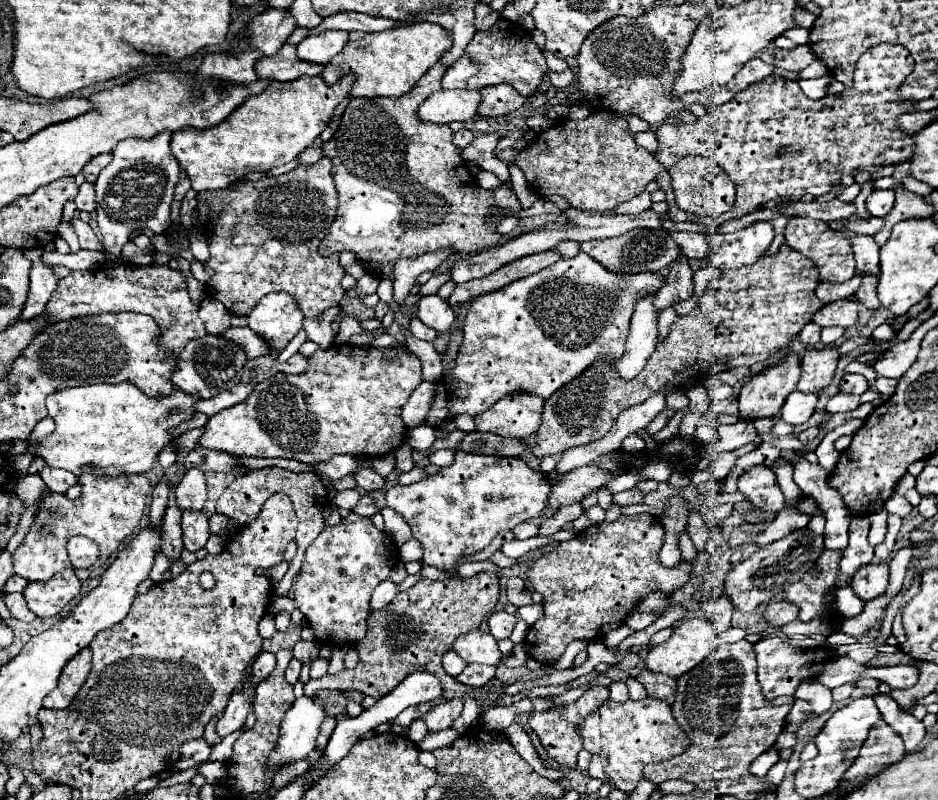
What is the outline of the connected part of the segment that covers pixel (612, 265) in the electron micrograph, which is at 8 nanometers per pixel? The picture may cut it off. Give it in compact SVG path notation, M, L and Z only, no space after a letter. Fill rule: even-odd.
M633 229L613 239L591 239L581 243L581 251L603 263L615 273L639 273L639 271L661 271L681 257L679 245L671 239L667 229Z

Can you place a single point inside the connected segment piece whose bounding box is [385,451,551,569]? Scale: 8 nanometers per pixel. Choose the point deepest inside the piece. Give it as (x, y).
(457, 512)

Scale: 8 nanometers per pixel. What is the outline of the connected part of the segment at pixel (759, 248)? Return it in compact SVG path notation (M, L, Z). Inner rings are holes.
M765 221L753 223L747 229L735 233L707 235L707 241L711 245L709 257L719 271L743 267L762 257L774 236L773 227Z

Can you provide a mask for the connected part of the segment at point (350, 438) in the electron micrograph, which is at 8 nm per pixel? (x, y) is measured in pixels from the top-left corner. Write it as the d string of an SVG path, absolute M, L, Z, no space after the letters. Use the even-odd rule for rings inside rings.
M337 345L329 349L317 349L309 357L309 369L305 373L277 373L275 377L255 385L255 389L243 403L215 413L205 425L205 435L201 437L199 445L235 453L239 457L283 457L301 463L323 463L337 453L351 457L387 455L393 453L405 439L407 427L401 419L401 407L421 383L421 361L405 349L401 351L401 355L391 359L385 355L385 349L377 347Z

